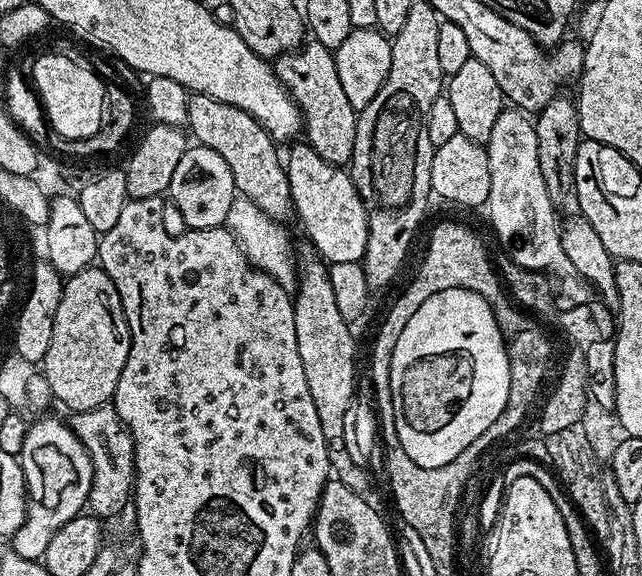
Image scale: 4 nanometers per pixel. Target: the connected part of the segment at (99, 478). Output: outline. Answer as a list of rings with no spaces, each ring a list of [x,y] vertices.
[[[111,403],[98,406],[94,410],[71,413],[70,427],[82,442],[82,446],[86,448],[86,454],[90,456],[92,463],[92,485],[86,505],[87,511],[101,518],[119,517],[123,506],[134,494],[136,467],[132,435],[118,418],[115,407]]]

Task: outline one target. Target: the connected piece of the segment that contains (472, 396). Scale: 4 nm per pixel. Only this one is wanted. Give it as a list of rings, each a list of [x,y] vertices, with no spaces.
[[[465,288],[435,292],[414,310],[394,342],[390,390],[394,393],[394,426],[402,450],[423,468],[441,468],[470,446],[500,415],[510,398],[510,362],[506,335],[492,313],[489,297]]]

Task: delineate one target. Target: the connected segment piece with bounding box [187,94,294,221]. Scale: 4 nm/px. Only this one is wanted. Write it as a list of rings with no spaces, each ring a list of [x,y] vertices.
[[[192,94],[188,98],[187,127],[197,145],[214,150],[226,158],[226,166],[230,166],[230,174],[234,174],[236,190],[241,197],[254,202],[258,210],[273,216],[275,220],[283,221],[284,216],[293,215],[288,170],[281,153],[280,156],[276,153],[277,141],[246,110],[218,102],[209,96]]]

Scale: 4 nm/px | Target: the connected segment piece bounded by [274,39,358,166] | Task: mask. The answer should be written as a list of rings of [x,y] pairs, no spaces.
[[[309,39],[299,47],[277,56],[274,60],[274,67],[277,78],[282,82],[284,89],[291,94],[297,110],[300,111],[302,132],[303,135],[308,135],[305,136],[306,143],[322,158],[326,158],[326,162],[341,166],[347,165],[354,154],[354,134],[356,133],[358,110],[354,106],[350,106],[346,93],[342,90],[342,81],[338,78],[338,66],[333,49],[322,46],[314,39]]]

